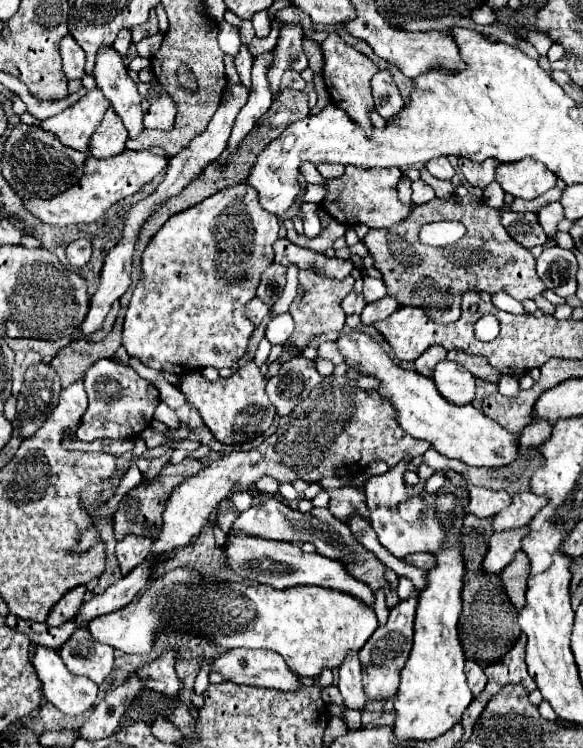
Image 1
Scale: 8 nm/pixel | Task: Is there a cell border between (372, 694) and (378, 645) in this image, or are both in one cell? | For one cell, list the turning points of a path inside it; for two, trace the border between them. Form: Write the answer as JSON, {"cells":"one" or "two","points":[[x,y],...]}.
{"cells":"one","points":[[384,669]]}

